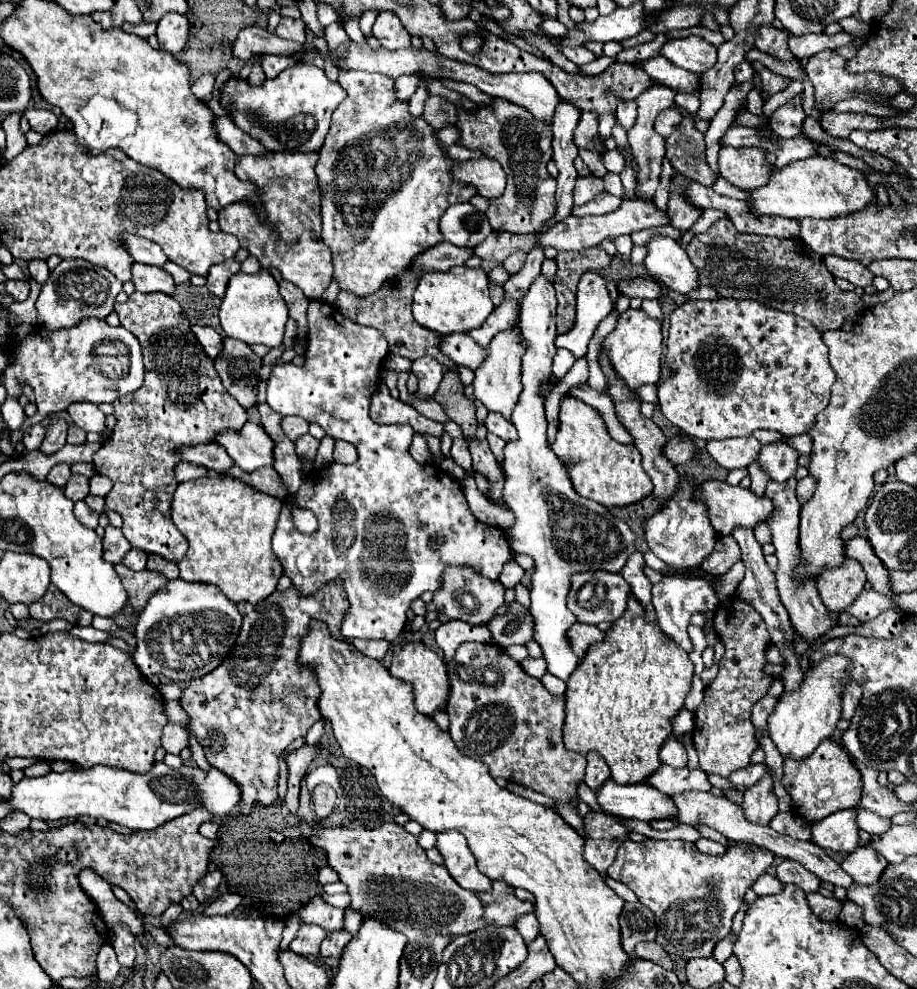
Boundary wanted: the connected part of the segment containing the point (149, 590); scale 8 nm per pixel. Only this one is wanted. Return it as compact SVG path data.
M122 563L116 565L116 571L124 583L126 593L128 593L128 603L134 607L136 613L140 613L144 609L146 601L168 583L168 579L162 573L152 573L148 569L136 573L136 571L130 571Z

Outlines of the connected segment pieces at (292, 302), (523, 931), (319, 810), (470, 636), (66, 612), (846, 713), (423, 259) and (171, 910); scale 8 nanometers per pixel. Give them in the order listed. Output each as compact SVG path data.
M280 281L280 295L284 297L288 309L290 309L290 317L296 319L298 323L298 331L300 331L300 339L306 339L306 309L308 309L308 299L304 297L304 293L300 293L300 289L296 289L292 283L288 281Z
M528 913L528 915L524 915L524 917L518 917L516 923L514 923L514 927L516 927L516 931L524 937L526 943L530 943L530 941L532 941L532 933L538 933L538 929L540 929L534 913Z
M318 785L312 791L314 811L318 819L326 818L334 809L336 792L327 785Z
M450 619L446 623L442 623L436 629L436 643L438 647L444 651L446 663L452 659L454 651L466 643L466 641L480 641L480 643L490 643L490 631L486 625L468 625L460 619Z
M50 585L48 593L44 593L44 597L40 601L30 605L30 617L38 619L38 621L66 619L66 621L78 625L80 611L82 609L78 605L74 605L72 601L68 601L68 597L64 597L64 593L60 593L60 589L56 589L56 585Z
M848 685L848 689L842 695L842 719L850 719L856 711L856 705L860 703L862 689L860 685Z
M440 243L440 245L434 245L432 249L424 251L420 257L416 257L412 261L412 265L422 271L432 271L432 269L446 271L450 267L464 265L464 261L470 257L472 257L472 249L460 249L458 245Z
M179 903L172 904L163 914L161 918L161 925L168 926L170 923L176 921L183 909Z

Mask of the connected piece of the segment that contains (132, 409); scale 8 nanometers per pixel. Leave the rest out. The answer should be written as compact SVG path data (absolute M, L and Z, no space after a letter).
M134 291L126 303L116 303L114 311L120 317L120 325L136 335L142 345L146 379L136 393L116 399L118 425L102 449L94 453L94 467L114 483L106 495L106 509L122 515L122 533L130 545L178 563L188 549L186 538L172 521L170 505L178 487L174 469L182 463L178 449L180 445L214 441L226 429L242 429L246 409L222 387L214 361L196 341L174 297Z

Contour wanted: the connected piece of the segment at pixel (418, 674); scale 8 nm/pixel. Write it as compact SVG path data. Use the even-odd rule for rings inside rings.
M404 643L400 651L394 655L392 665L390 665L390 675L410 683L414 687L414 707L426 717L434 717L434 713L444 711L448 705L448 693L450 693L450 681L446 675L446 663L444 659L428 649L424 643Z

